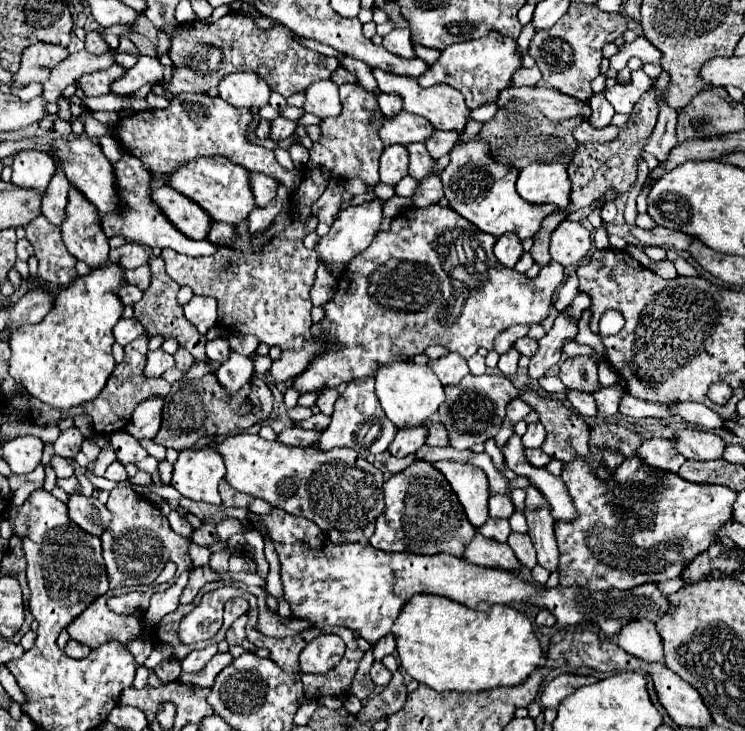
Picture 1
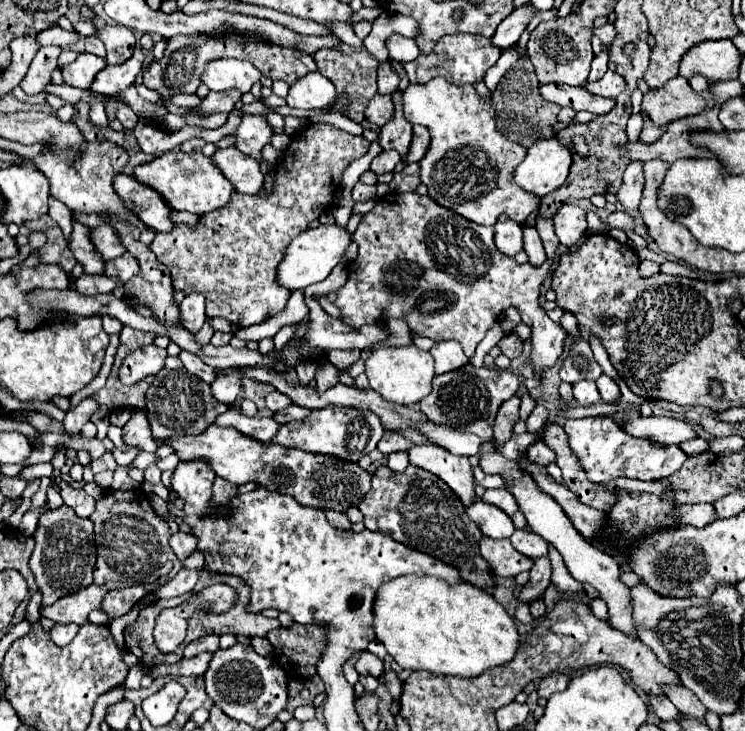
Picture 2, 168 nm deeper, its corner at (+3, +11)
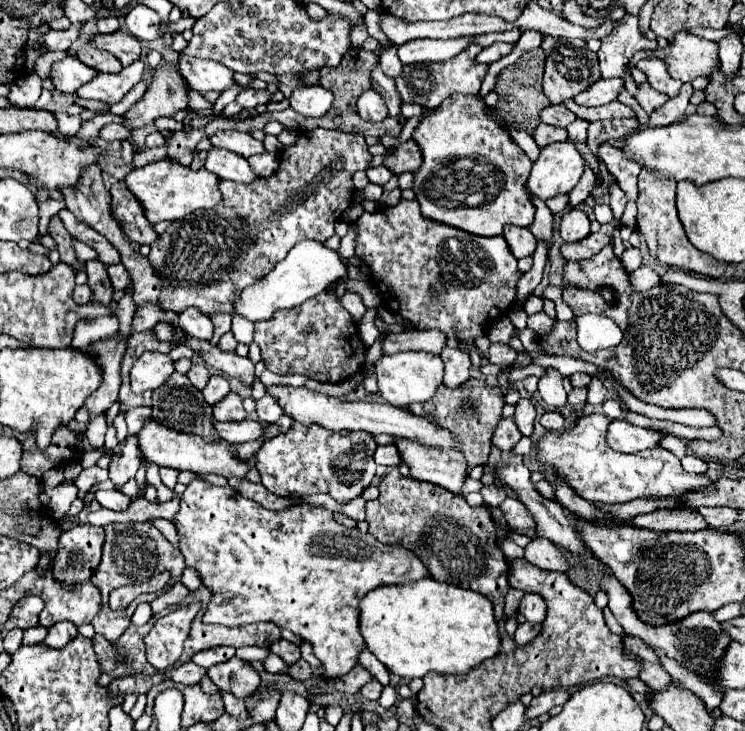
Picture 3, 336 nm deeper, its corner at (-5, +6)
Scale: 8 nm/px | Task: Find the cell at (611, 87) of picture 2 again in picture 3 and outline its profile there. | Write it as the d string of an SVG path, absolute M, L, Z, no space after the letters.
M600 79L594 85L590 85L586 91L582 91L574 101L578 105L586 105L586 107L606 105L618 97L622 87L624 87L622 79Z

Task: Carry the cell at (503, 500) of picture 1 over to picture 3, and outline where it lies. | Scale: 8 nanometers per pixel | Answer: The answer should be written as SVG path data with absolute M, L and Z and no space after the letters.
M508 497L500 509L506 513L506 519L508 519L508 525L514 533L520 533L520 535L526 535L530 539L536 539L536 523L532 519L532 515L526 511L526 507L516 501L514 497Z

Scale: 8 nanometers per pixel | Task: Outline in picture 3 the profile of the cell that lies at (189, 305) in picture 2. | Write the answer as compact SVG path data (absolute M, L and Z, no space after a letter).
M186 309L184 313L178 315L178 321L176 325L180 329L184 329L188 335L192 337L198 337L198 339L212 339L212 321L208 315L204 313L198 313L198 309Z

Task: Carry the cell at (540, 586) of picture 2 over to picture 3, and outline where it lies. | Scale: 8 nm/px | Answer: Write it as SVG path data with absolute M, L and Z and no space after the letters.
M526 593L522 603L520 603L520 609L518 609L526 621L530 623L542 623L544 617L546 617L546 609L544 609L544 599L540 595L530 595Z

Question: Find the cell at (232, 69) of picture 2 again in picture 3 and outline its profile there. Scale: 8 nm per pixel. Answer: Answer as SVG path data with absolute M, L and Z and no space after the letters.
M178 55L176 61L178 73L186 81L186 85L198 93L208 91L224 91L234 85L232 71L224 69L224 65L214 61L202 61L188 55Z

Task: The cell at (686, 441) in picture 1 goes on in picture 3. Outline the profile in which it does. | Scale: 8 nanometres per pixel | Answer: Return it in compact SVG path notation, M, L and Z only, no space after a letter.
M614 419L608 425L606 445L620 453L636 453L642 449L652 449L664 435L654 429L644 429L626 423L624 419Z

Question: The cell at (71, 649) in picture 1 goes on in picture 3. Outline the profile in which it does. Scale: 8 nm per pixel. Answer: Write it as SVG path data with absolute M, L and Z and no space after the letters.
M60 621L58 625L52 625L48 627L48 635L44 639L44 643L48 647L54 647L54 649L60 649L64 647L66 643L70 643L74 637L76 637L76 625L70 623L70 621Z

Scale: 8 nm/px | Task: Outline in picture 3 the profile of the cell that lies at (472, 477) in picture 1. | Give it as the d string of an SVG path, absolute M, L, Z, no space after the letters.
M396 437L394 445L400 453L400 459L410 467L410 475L414 479L440 485L452 493L462 489L468 469L460 451L430 447L402 437Z

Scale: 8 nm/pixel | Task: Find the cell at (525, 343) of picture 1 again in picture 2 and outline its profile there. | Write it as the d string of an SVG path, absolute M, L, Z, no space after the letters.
M508 334L508 336L504 336L504 338L500 340L500 348L502 348L502 354L506 354L506 356L510 356L510 358L516 358L518 354L524 352L526 344L524 344L516 334Z

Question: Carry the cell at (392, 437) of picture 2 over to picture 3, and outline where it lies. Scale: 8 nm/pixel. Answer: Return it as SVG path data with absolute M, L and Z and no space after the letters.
M380 445L376 449L374 459L376 459L378 465L390 465L390 467L396 467L400 463L400 455L396 453L394 445Z

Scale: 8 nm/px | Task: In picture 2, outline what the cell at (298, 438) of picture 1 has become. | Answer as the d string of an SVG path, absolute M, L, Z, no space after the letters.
M228 410L224 414L220 414L216 418L216 424L218 426L232 426L236 428L238 432L246 434L246 436L252 436L252 438L258 438L262 442L270 442L276 434L278 428L282 428L282 424L278 424L274 418L270 416L256 416L256 418L248 418L236 410Z

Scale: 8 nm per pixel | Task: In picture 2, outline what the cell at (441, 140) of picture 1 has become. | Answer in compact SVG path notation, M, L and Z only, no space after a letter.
M416 124L414 126L414 138L412 138L412 146L408 156L404 158L404 162L420 162L424 158L424 154L430 148L430 132L426 126Z

